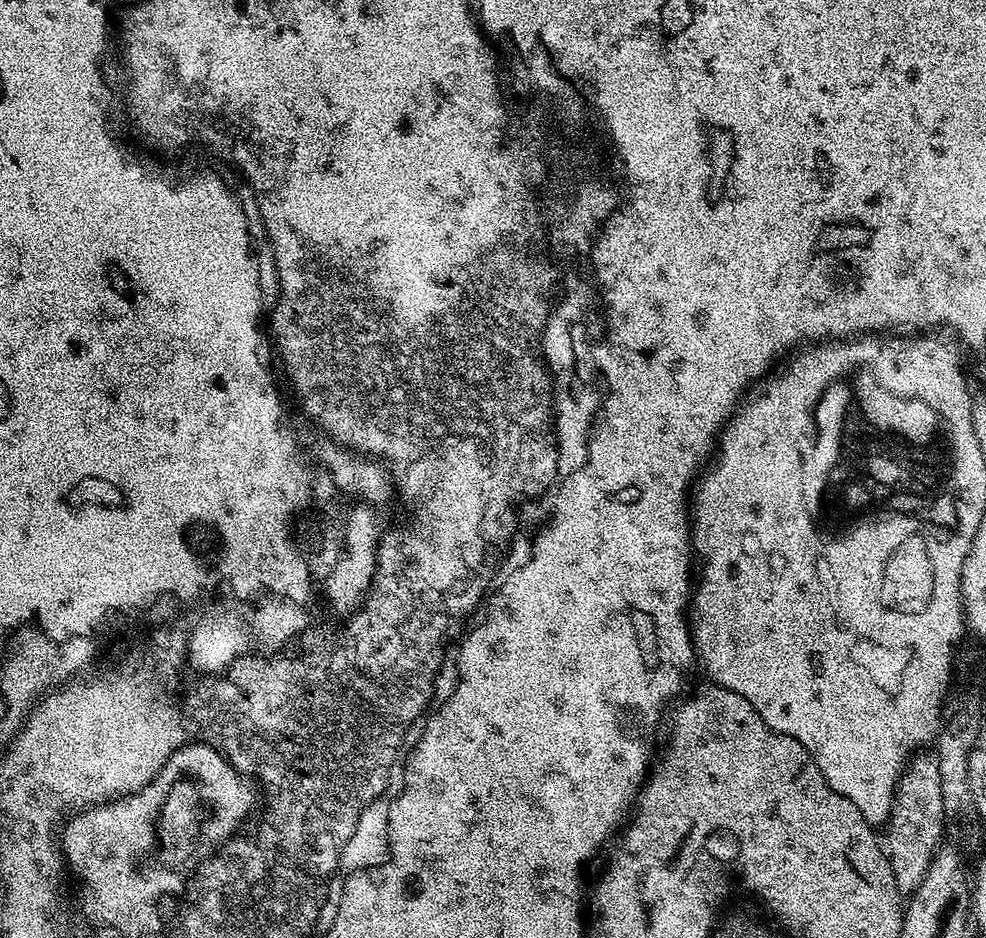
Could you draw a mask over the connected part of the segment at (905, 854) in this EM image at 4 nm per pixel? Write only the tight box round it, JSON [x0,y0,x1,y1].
[886,754,944,894]

